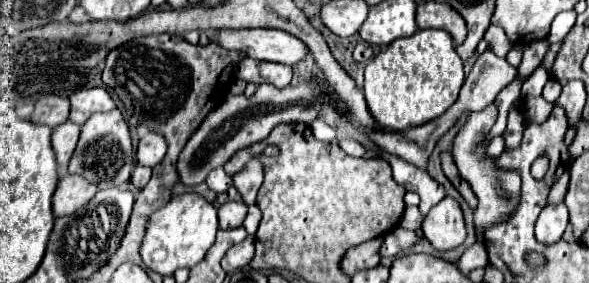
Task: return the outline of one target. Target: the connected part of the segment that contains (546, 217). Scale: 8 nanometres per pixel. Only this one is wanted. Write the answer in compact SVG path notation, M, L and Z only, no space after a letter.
M564 203L546 205L536 221L536 239L544 245L552 245L560 241L564 229L568 225L568 209Z

